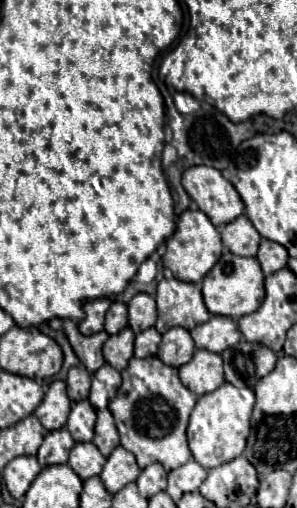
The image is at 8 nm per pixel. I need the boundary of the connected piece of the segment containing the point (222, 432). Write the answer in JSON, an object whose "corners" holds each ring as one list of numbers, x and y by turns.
{"corners":[[224,383,212,393,198,397,198,403,190,415,188,425,188,445,194,459,206,467,218,467,242,455,246,447,246,437,250,433,250,415,254,409,254,391,248,387,234,387,232,383]]}

